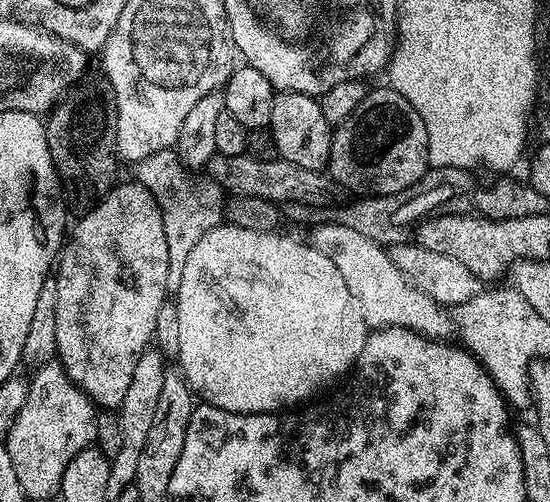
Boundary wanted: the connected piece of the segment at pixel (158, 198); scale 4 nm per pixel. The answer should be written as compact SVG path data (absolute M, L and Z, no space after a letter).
M174 150L149 154L134 161L134 179L157 202L165 226L165 243L169 245L168 293L178 293L181 274L185 270L185 258L189 258L193 246L211 228L217 227L224 219L225 192L217 181L203 174L200 180L190 180L183 169L180 153Z

